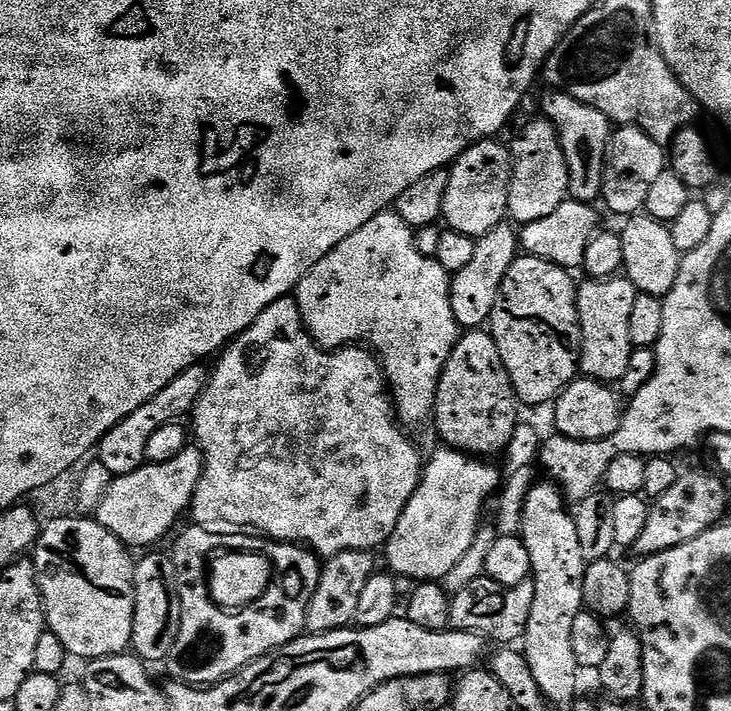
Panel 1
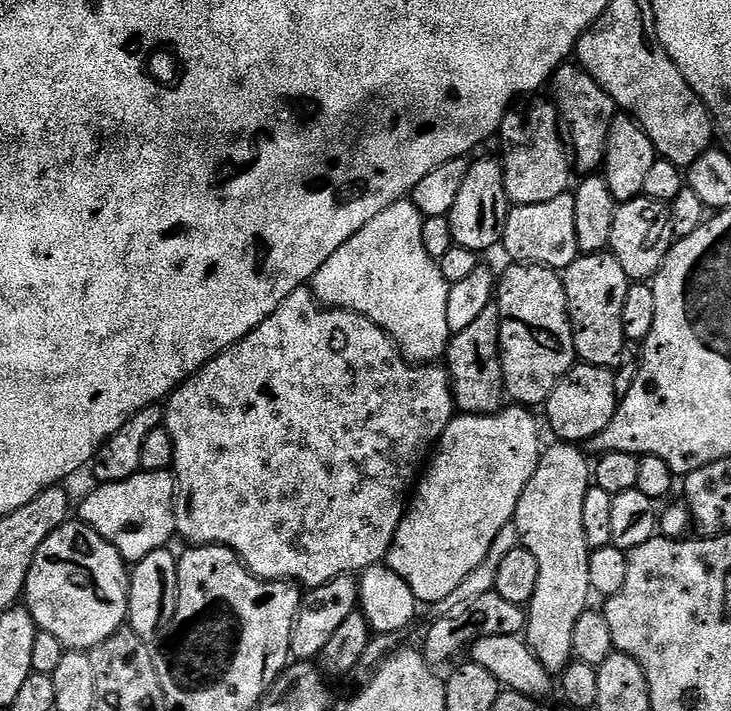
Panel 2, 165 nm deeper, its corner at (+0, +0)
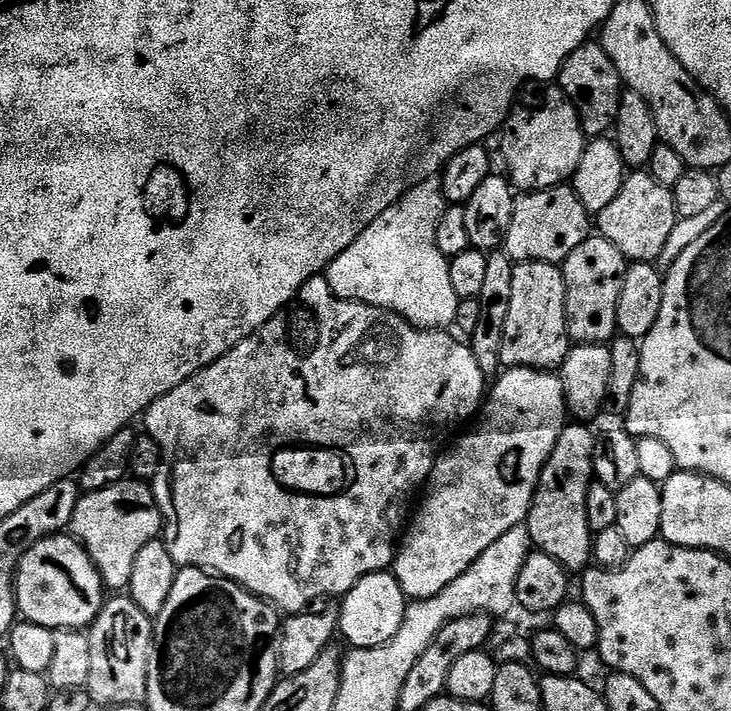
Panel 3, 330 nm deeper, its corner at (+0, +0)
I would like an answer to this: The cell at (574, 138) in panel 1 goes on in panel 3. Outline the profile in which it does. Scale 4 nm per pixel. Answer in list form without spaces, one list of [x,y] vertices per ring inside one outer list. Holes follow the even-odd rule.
[[[589,42],[578,46],[578,50],[566,58],[560,67],[558,87],[575,103],[585,137],[604,138],[615,129],[622,81],[614,62],[610,62],[610,54],[606,54],[600,43]]]

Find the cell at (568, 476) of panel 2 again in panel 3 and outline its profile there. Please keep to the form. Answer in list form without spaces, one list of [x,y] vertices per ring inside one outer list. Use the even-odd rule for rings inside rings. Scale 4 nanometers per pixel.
[[[565,423],[562,434],[546,462],[532,499],[532,509],[528,512],[526,527],[533,545],[539,551],[550,554],[558,563],[568,569],[569,573],[580,574],[593,563],[592,541],[594,534],[590,530],[590,522],[586,522],[586,490],[594,483],[592,471],[592,455],[596,449],[597,433],[592,433],[587,423]]]

